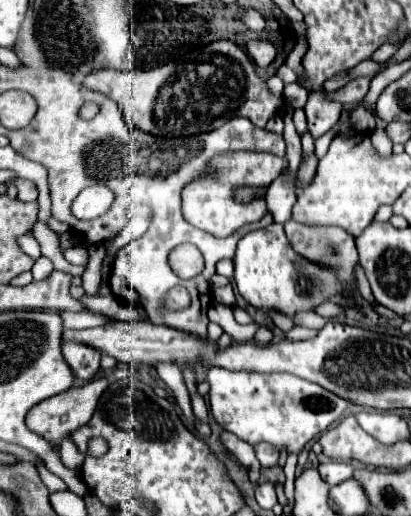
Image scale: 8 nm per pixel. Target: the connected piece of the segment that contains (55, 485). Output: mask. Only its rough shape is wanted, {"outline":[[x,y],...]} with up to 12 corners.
{"outline":[[44,465],[38,467],[38,473],[50,493],[66,491],[68,485]]}

